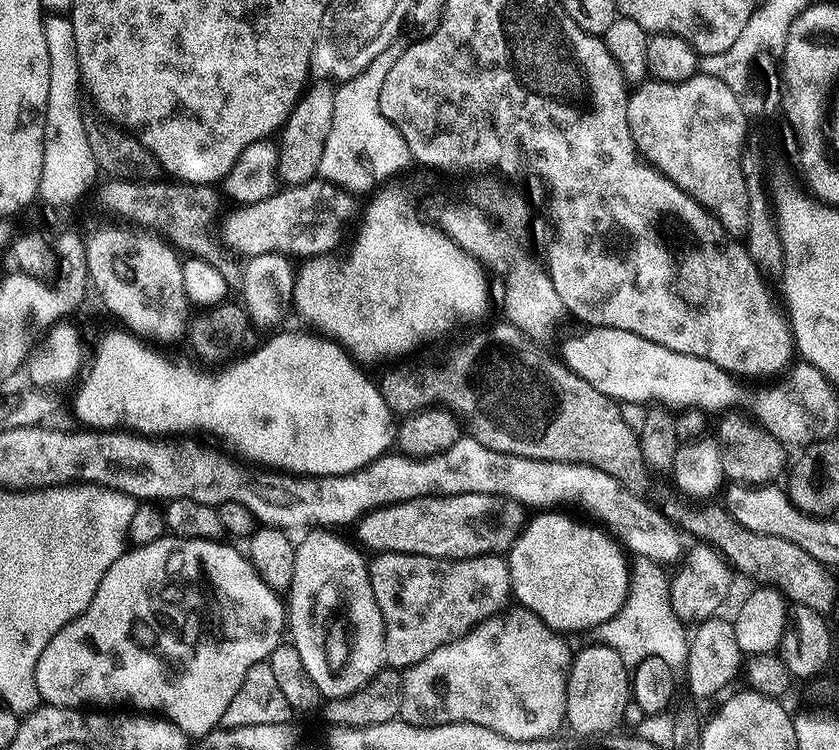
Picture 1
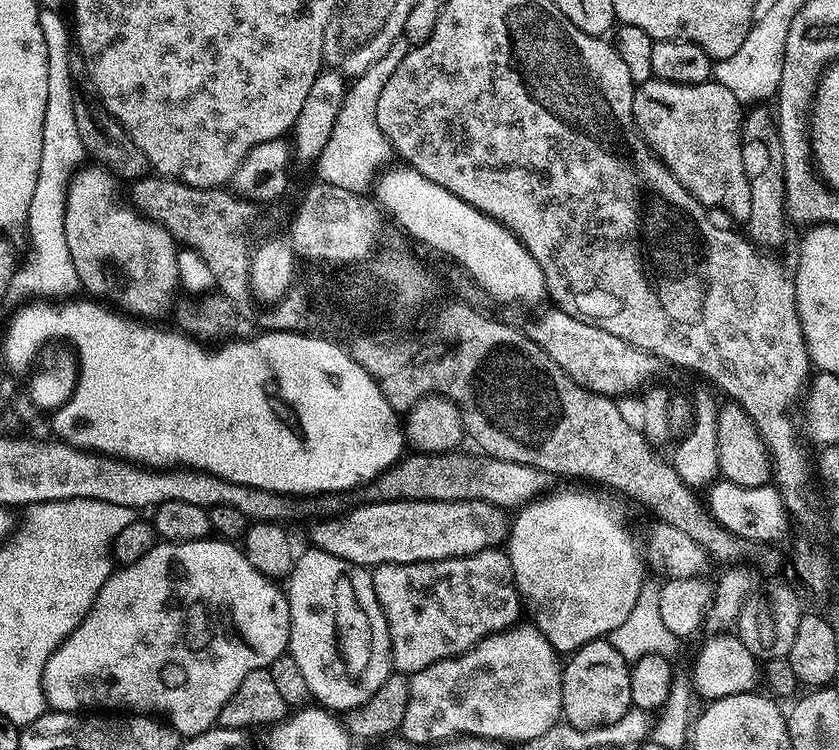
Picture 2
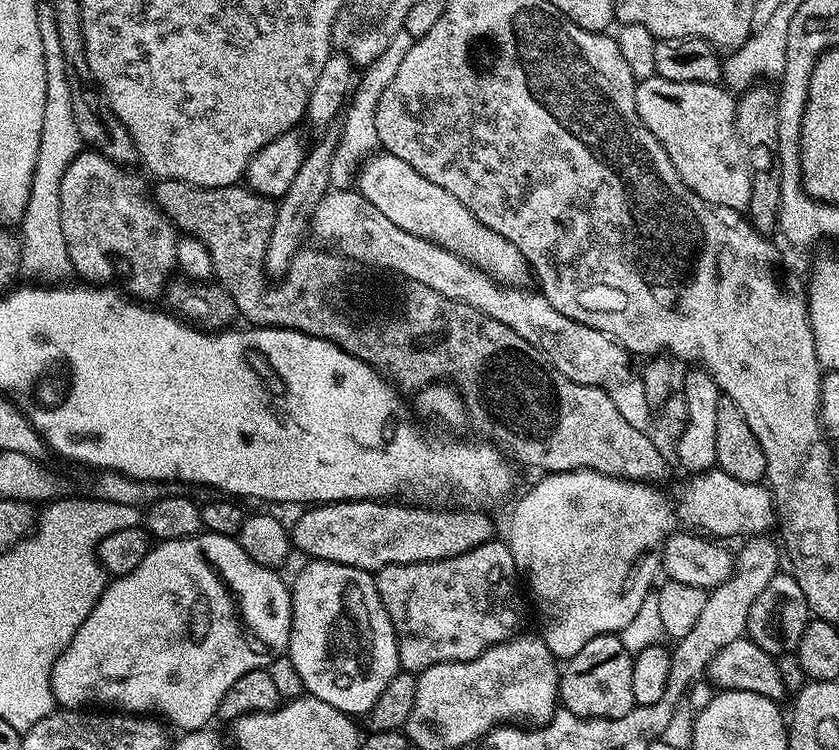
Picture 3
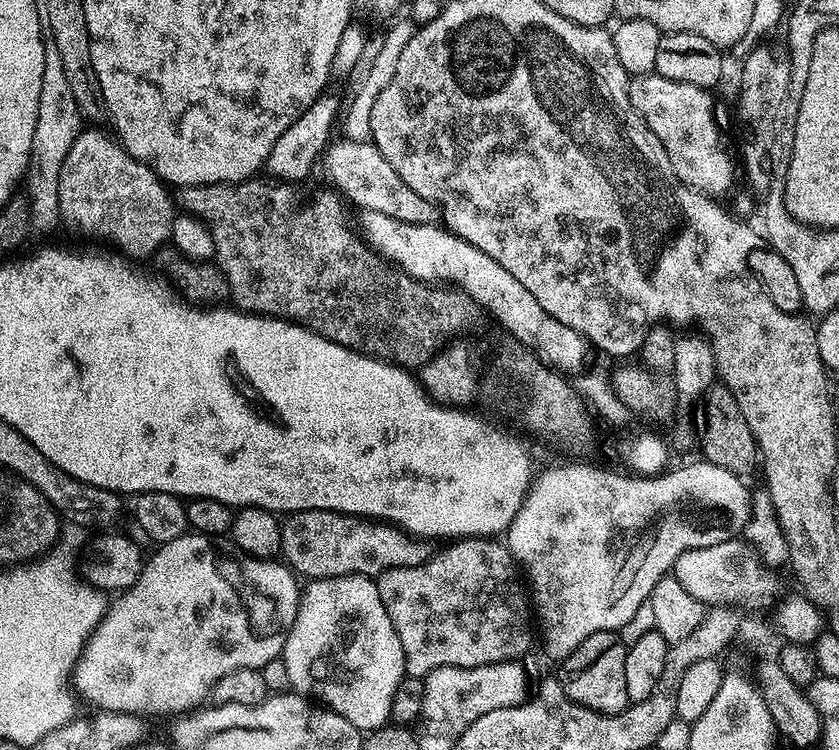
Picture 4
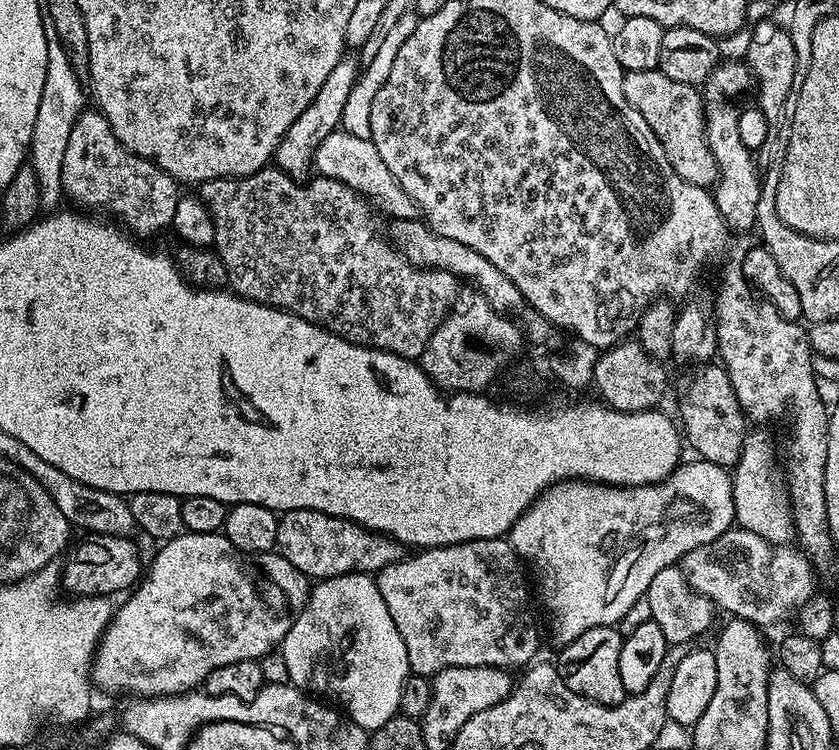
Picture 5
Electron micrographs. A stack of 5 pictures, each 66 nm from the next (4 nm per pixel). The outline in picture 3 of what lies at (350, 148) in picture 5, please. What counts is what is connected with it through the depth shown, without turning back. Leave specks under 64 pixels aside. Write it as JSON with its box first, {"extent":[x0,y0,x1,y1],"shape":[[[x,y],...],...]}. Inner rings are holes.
{"extent":[358,154,530,286],"shape":[[[387,154],[369,155],[359,165],[359,178],[358,191],[374,202],[374,206],[394,222],[394,226],[402,226],[402,230],[410,234],[426,237],[443,248],[449,248],[496,277],[501,284],[524,286],[529,283],[530,269],[518,246],[486,227],[470,209],[458,202],[458,198],[454,198],[454,194],[450,194],[450,190],[434,186],[434,182],[422,178],[422,174],[418,174],[414,166],[402,162],[402,158]]]}

